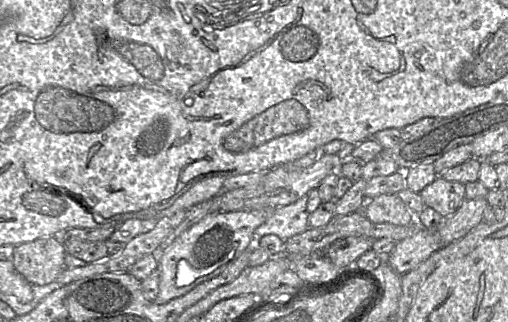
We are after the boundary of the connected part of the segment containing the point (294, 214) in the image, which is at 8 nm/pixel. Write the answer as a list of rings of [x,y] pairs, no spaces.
[[[306,194],[289,205],[272,210],[268,219],[254,231],[254,243],[256,238],[268,234],[287,240],[306,231],[310,227],[307,200]]]

